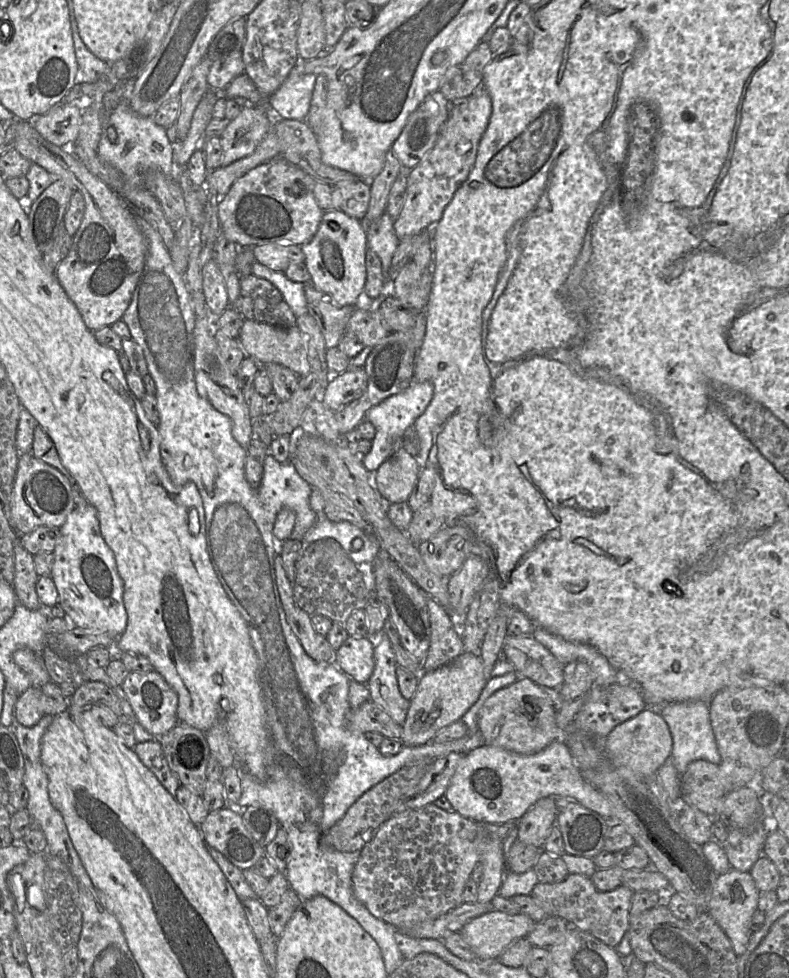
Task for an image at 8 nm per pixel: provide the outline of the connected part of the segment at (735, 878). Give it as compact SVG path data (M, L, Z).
M730 868L724 874L719 875L716 881L707 913L723 929L738 957L746 951L752 933L750 923L758 907L759 894L760 891L750 872L742 872Z

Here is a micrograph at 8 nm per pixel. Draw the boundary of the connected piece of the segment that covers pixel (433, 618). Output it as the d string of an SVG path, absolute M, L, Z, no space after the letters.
M431 596L427 599L431 643L423 663L423 671L430 672L451 663L464 653L460 629L450 615Z

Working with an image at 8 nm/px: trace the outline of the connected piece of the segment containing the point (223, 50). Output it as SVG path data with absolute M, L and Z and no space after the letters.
M247 17L235 18L227 23L210 43L206 57L212 62L241 53L246 40Z

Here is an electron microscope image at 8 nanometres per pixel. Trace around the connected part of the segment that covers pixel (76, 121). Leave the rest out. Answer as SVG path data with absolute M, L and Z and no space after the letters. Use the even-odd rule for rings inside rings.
M58 103L46 114L32 116L28 121L45 140L61 147L77 139L81 117L78 106Z

